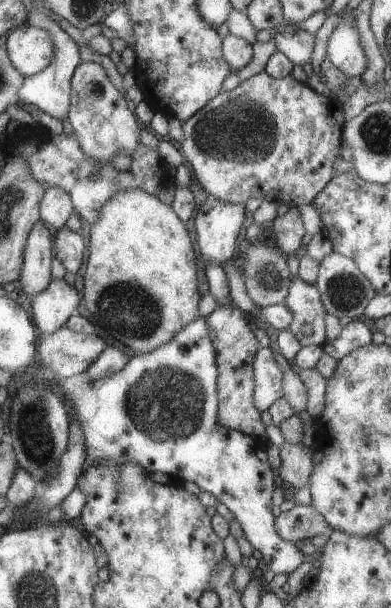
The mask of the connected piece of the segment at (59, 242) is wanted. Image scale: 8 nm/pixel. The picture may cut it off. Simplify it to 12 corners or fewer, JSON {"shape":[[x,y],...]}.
{"shape":[[70,228],[53,239],[56,256],[76,274],[86,249],[85,237]]}

